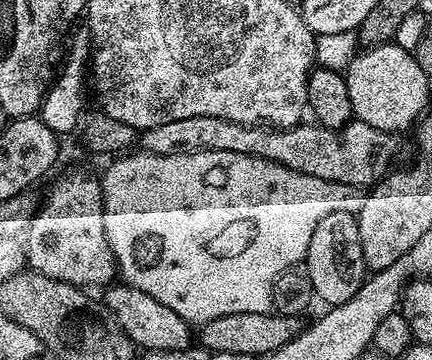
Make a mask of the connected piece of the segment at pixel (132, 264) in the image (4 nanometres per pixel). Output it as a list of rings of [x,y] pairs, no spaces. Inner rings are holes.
[[[195,152],[175,156],[140,153],[118,157],[114,161],[118,162],[103,177],[107,244],[111,244],[120,277],[128,286],[139,288],[139,292],[147,292],[147,296],[155,296],[159,304],[167,304],[171,312],[177,313],[190,324],[204,324],[219,316],[231,316],[239,312],[270,313],[273,310],[273,281],[287,268],[304,263],[305,253],[311,244],[311,232],[315,232],[315,224],[319,224],[323,216],[331,216],[331,212],[356,212],[361,208],[363,194],[358,187],[323,180],[319,176],[307,176],[266,158],[256,158],[239,152]]]

